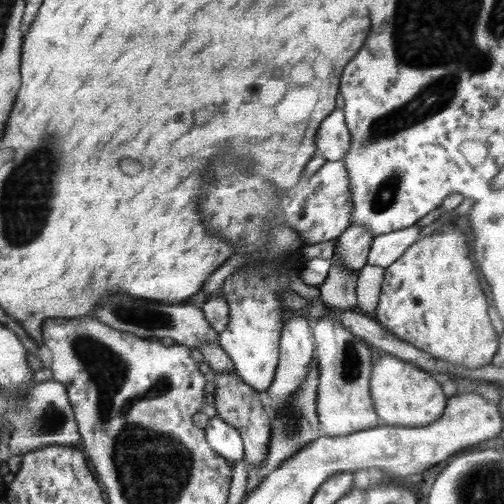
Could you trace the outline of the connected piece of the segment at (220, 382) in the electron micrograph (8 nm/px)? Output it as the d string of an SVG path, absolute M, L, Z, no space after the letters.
M215 372L216 391L213 396L213 405L216 408L216 416L226 421L226 424L234 426L242 437L244 444L244 464L249 468L257 468L262 461L266 461L268 443L272 435L272 421L274 414L264 411L259 400L259 394L249 384L234 372L219 374Z

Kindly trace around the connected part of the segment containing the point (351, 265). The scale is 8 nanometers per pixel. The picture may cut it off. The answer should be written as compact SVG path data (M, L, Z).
M348 226L337 238L333 258L338 258L340 264L350 270L358 272L366 263L374 236L364 226Z

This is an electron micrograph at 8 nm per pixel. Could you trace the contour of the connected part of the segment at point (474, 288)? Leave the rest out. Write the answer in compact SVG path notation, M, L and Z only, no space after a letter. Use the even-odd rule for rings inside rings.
M451 225L419 237L398 260L385 268L376 320L399 340L429 353L438 361L478 369L492 363L499 338L488 317L479 271L470 259L466 235Z

